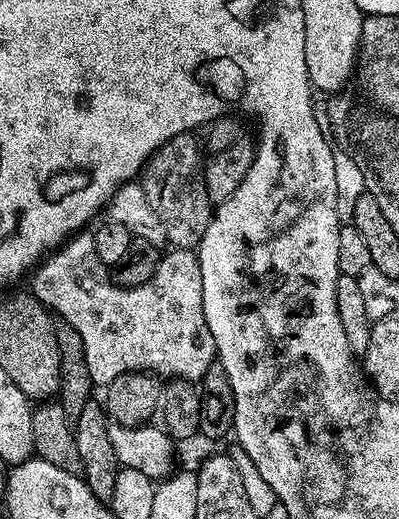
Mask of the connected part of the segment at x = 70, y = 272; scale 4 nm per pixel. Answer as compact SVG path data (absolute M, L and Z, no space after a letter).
M82 231L74 233L68 241L64 242L56 251L50 252L32 270L33 286L31 292L46 309L52 311L60 320L71 323L71 327L75 327L75 331L79 331L79 339L83 339L83 355L87 355L87 371L91 371L91 379L94 386L104 387L109 385L115 379L119 379L119 375L124 373L152 373L161 379L176 379L179 381L200 382L201 376L215 364L217 348L215 347L215 339L211 335L211 331L207 327L207 319L203 315L203 274L201 274L201 264L197 258L196 252L191 249L174 249L168 250L169 254L162 256L157 263L155 275L151 275L151 279L147 279L147 283L143 283L139 287L131 287L125 289L122 285L116 285L111 276L110 266L105 265L99 259L99 254L95 251L95 243L93 242L92 232Z

